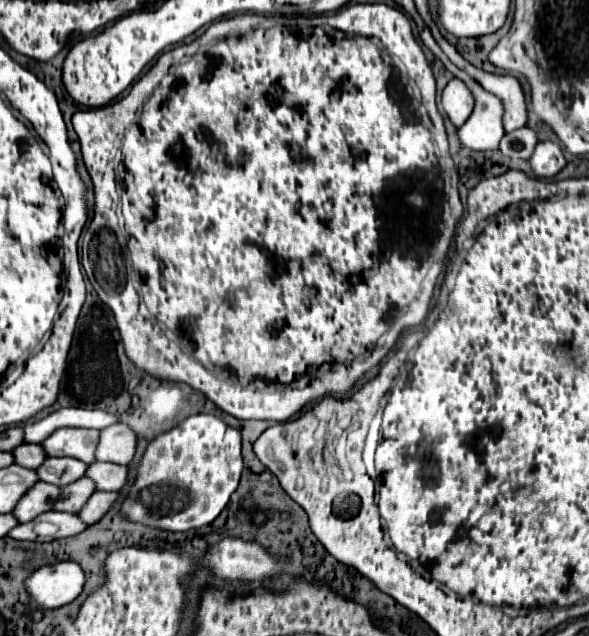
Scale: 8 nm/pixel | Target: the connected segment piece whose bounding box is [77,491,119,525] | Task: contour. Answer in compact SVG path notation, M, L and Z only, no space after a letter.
M95 491L95 493L89 497L89 501L83 505L83 509L77 513L79 519L81 519L83 523L87 523L87 525L99 521L99 519L107 513L107 509L113 505L113 501L115 501L117 497L119 497L119 493Z

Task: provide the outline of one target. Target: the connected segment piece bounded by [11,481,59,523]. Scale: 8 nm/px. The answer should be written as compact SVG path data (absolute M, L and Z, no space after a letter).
M37 481L31 491L27 491L15 505L15 509L11 511L15 515L15 519L19 523L27 523L31 519L35 519L37 515L45 513L51 509L51 503L57 499L59 495L59 487L55 485L47 485L43 481Z

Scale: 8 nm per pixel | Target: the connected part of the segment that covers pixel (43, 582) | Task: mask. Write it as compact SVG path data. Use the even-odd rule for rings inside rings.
M63 561L33 571L25 581L25 593L41 609L57 609L79 597L85 573L77 563Z

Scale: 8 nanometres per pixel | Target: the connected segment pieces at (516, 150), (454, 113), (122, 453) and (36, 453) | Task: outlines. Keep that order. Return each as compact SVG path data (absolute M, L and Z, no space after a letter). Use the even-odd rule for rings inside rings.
M521 127L513 133L503 135L499 143L499 151L511 159L529 159L535 145L537 145L535 131L529 127Z
M451 79L441 93L441 109L445 111L449 121L455 127L461 127L471 115L471 107L473 107L473 99L465 83L459 79Z
M123 423L109 425L101 429L99 433L95 459L117 463L117 465L127 465L135 455L135 445L137 445L135 433L127 425Z
M29 443L15 447L11 453L15 455L15 463L27 469L37 469L39 463L43 463L43 457L47 457L43 455L43 449L39 445L29 445Z

